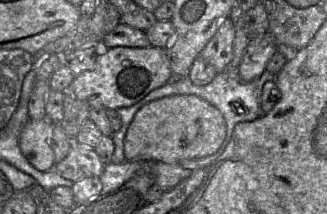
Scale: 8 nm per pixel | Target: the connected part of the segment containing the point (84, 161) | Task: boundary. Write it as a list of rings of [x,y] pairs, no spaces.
[[[75,143],[68,155],[56,163],[54,170],[63,178],[76,182],[88,177],[100,177],[105,166],[94,148]]]

